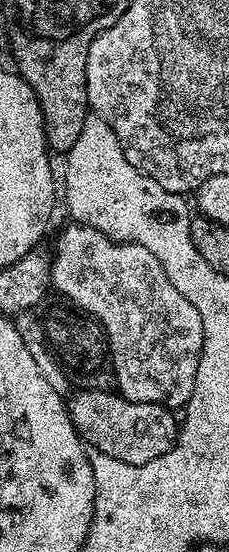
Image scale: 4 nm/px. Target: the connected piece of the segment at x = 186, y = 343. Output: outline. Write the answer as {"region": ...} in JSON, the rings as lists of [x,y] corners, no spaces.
{"region":[[[70,222],[70,227],[65,227],[61,231],[61,236],[57,239],[57,244],[51,250],[51,287],[54,292],[58,291],[61,295],[66,295],[68,302],[74,308],[80,309],[84,314],[94,318],[101,324],[104,338],[107,340],[107,355],[111,360],[111,370],[115,380],[115,387],[119,394],[127,401],[139,401],[140,403],[154,403],[163,405],[170,409],[184,408],[189,402],[191,393],[195,389],[195,373],[199,369],[199,357],[203,349],[203,321],[199,317],[199,309],[171,285],[171,277],[163,273],[163,265],[159,265],[155,253],[150,253],[148,249],[143,249],[143,245],[134,243],[117,243],[111,237],[105,236],[93,227],[85,223]]]}

